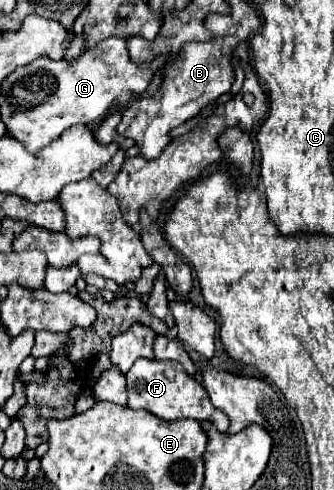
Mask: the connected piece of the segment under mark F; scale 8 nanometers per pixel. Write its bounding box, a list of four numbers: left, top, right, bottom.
[125,358,217,422]

